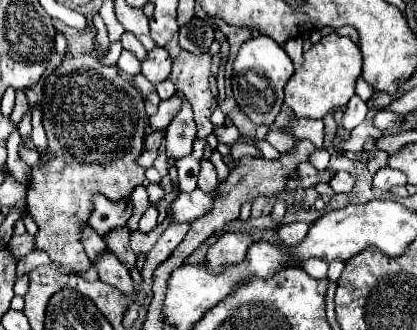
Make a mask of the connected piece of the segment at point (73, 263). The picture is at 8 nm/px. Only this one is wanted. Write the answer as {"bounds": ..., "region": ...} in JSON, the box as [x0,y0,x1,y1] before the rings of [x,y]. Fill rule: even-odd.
{"bounds":[27,20,147,274],"region":[[[53,20],[55,28],[61,30],[69,38],[67,56],[61,66],[45,78],[43,90],[43,126],[47,132],[49,150],[41,154],[43,166],[33,168],[33,178],[27,188],[27,210],[31,218],[39,226],[35,234],[35,250],[47,252],[51,262],[67,268],[71,274],[85,272],[91,266],[83,244],[79,242],[79,228],[89,220],[91,214],[91,196],[105,194],[109,200],[127,200],[135,186],[143,184],[145,168],[135,164],[135,158],[143,150],[143,138],[147,132],[145,124],[145,108],[141,92],[125,78],[119,76],[117,66],[103,66],[101,56],[91,56],[89,50],[93,48],[93,36],[87,30],[75,30],[65,26],[59,20]]]}

